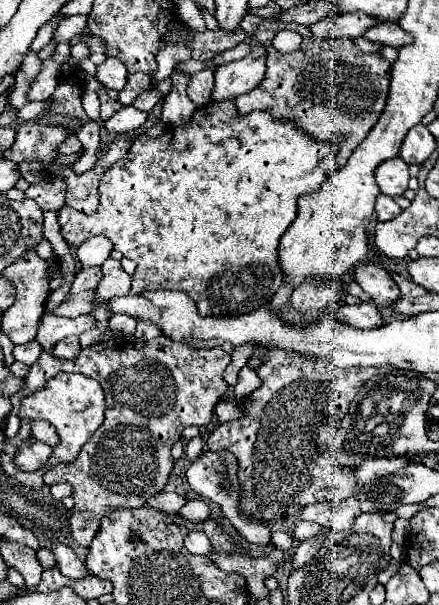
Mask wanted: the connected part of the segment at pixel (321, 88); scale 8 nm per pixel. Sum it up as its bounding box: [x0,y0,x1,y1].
[234,21,392,167]

